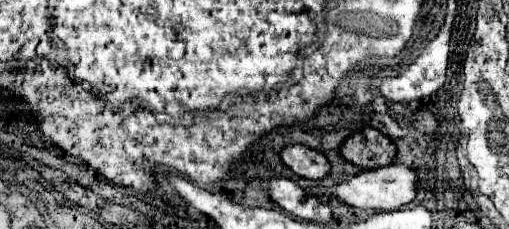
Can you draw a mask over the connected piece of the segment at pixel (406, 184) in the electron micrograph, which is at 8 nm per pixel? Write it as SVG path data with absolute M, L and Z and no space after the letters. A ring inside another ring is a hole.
M386 165L378 169L360 171L358 175L348 177L332 187L334 197L356 209L376 209L376 211L392 211L410 203L416 197L416 175L406 165Z

